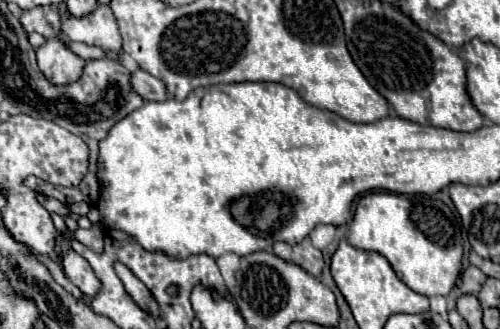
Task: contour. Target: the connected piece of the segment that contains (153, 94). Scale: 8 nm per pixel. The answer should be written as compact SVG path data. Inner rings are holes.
M144 70L132 72L130 84L132 84L132 90L134 90L142 100L166 100L164 84L162 84L158 78L154 78L152 74L144 72Z

